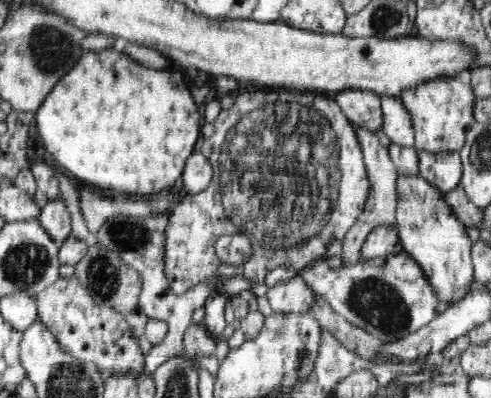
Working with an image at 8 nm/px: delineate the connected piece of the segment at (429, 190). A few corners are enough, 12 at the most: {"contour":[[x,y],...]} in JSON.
{"contour":[[398,175],[399,243],[437,299],[475,285],[473,244],[445,194]]}

